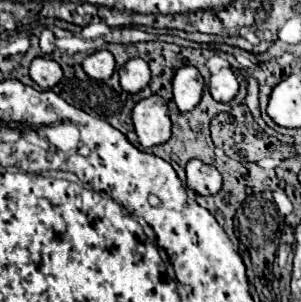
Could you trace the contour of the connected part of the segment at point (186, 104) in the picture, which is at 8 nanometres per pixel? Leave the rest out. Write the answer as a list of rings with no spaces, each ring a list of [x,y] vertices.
[[[190,65],[180,67],[172,79],[176,107],[182,113],[192,111],[202,97],[202,87],[204,87],[204,79],[196,67],[190,67]]]

